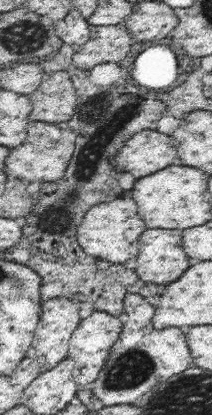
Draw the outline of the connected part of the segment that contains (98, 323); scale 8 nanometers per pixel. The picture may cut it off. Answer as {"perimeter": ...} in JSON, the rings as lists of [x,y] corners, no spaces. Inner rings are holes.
{"perimeter":[[[94,311],[75,328],[68,345],[68,356],[79,367],[102,369],[113,344],[119,339],[122,323],[118,316]]]}

